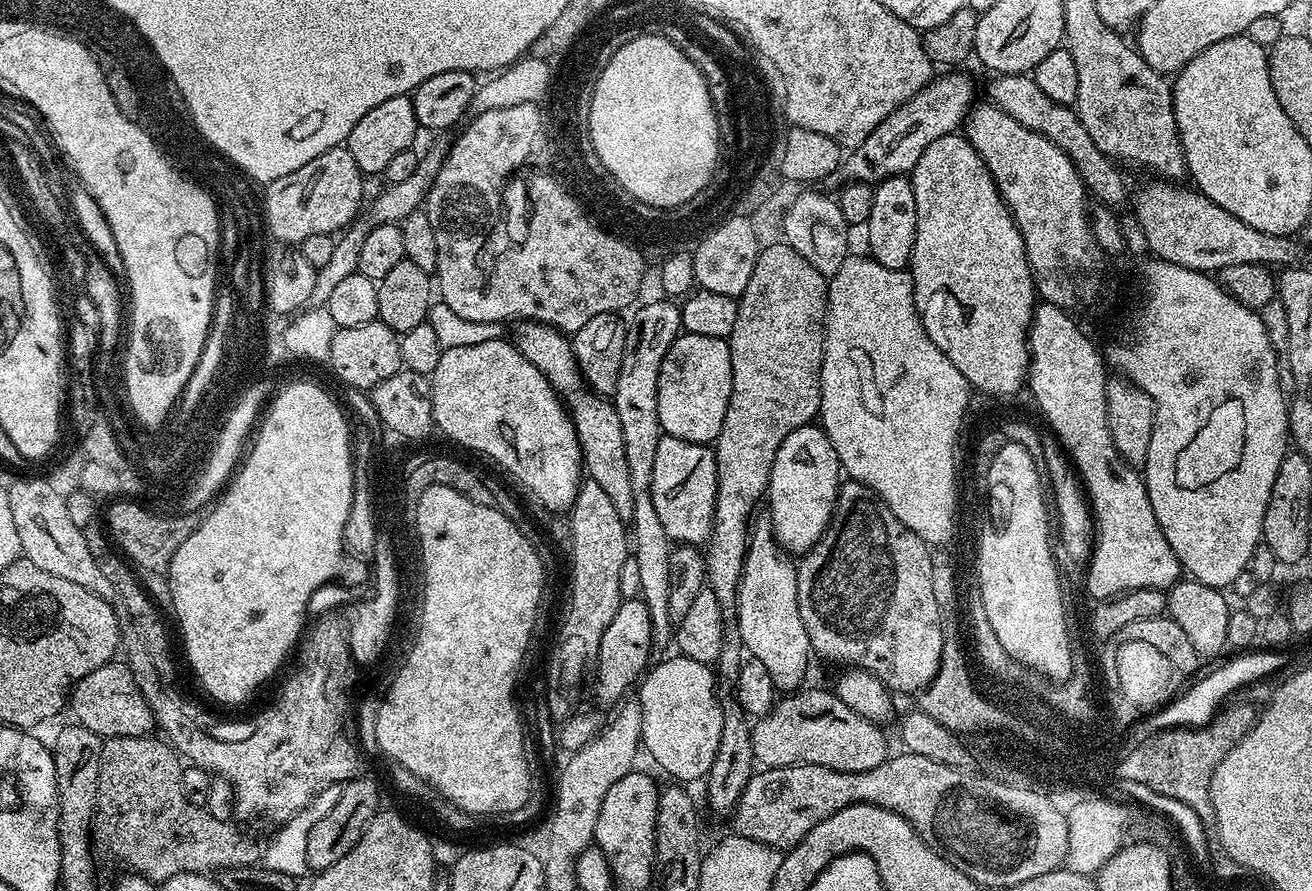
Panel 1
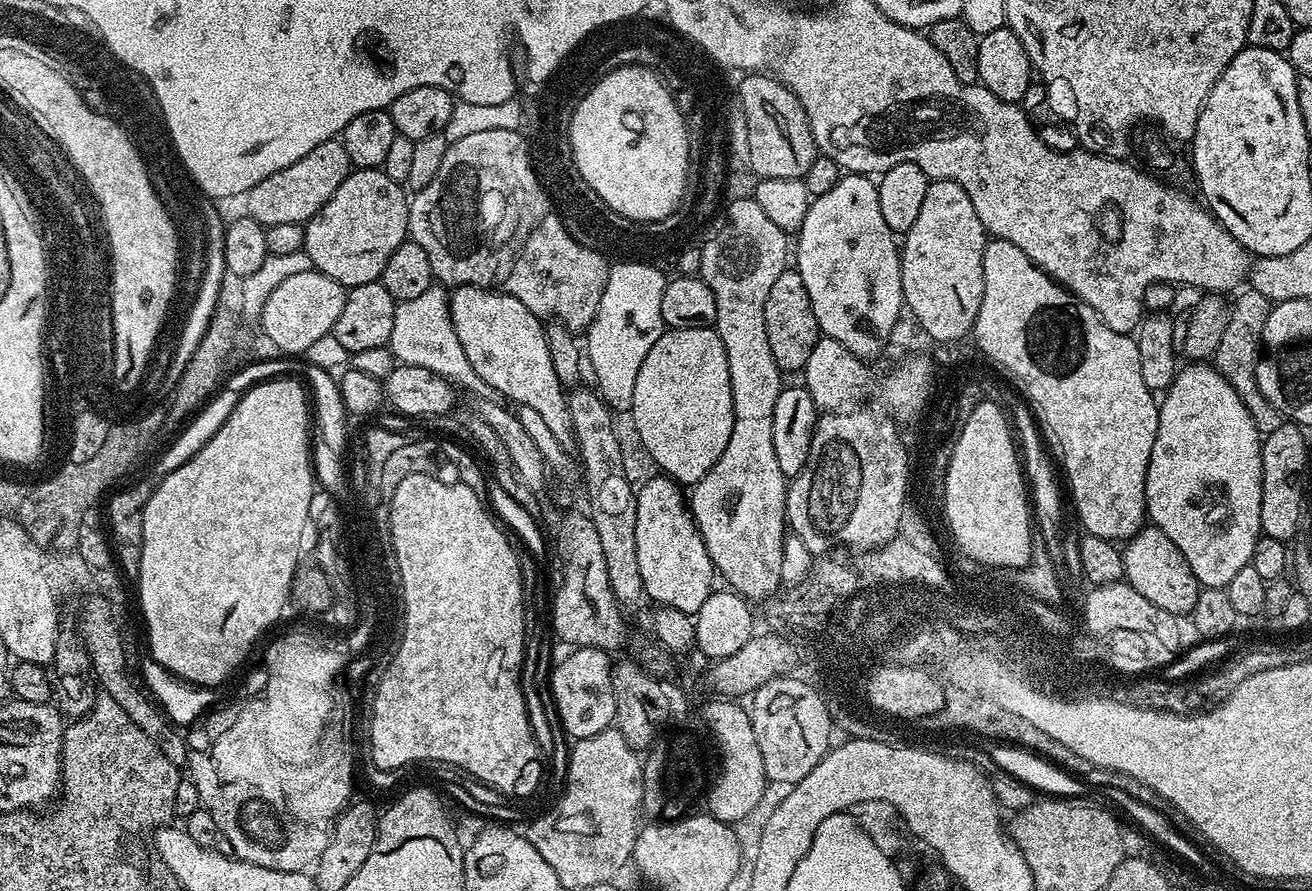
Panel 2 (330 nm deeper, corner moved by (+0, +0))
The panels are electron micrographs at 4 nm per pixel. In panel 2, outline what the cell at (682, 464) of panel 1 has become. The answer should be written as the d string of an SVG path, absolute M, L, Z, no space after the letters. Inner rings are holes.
M655 474L644 485L639 485L636 501L638 502L638 523L634 530L634 534L638 541L638 574L642 574L642 582L644 583L644 594L649 601L653 600L653 605L663 606L665 608L673 608L674 610L682 610L683 612L694 614L702 606L702 602L706 602L706 598L712 591L714 591L714 584L712 584L712 576L714 577L714 569L712 566L712 559L704 545L704 539L700 536L700 531L696 529L696 522L692 518L689 505L686 503L686 496L682 493L681 485L677 484L671 476L663 474Z

